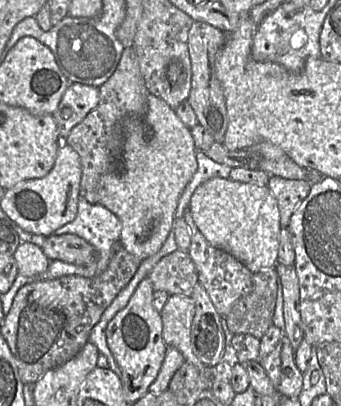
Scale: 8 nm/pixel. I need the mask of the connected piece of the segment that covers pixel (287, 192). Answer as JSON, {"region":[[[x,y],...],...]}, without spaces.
{"region":[[[270,176],[266,186],[277,200],[281,228],[287,229],[293,212],[308,196],[311,184],[306,180]]]}

